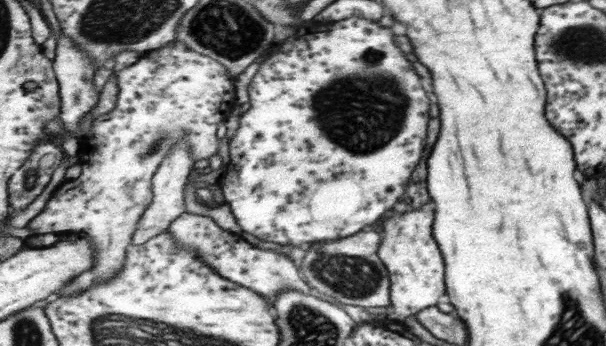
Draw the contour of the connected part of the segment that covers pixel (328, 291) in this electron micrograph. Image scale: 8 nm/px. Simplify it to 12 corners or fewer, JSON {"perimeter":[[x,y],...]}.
{"perimeter":[[383,232],[313,244],[298,264],[342,304],[392,305]]}

